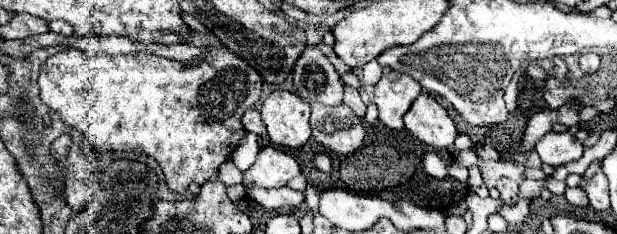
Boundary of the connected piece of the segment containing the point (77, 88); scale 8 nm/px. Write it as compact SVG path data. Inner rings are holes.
M67 49L67 51L61 51L53 57L49 57L39 73L39 87L41 87L41 99L43 103L47 103L53 111L59 113L59 117L73 125L77 131L81 131L85 135L85 139L97 149L97 151L137 151L137 153L147 153L149 157L157 159L159 165L163 167L165 171L165 179L167 179L167 185L173 193L183 193L187 191L189 183L205 183L209 179L215 179L217 177L217 167L227 161L231 157L231 153L237 149L239 145L239 139L245 135L245 129L241 125L241 117L247 109L253 109L253 105L257 103L257 99L261 97L261 85L263 85L263 79L259 77L259 73L249 67L249 65L233 65L233 53L227 51L227 49L211 49L211 51L205 51L205 61L199 61L195 65L187 65L187 63L177 63L177 61L171 61L171 59L165 59L165 57L157 57L157 55L149 55L149 53L137 53L137 55L107 55L107 53L101 53L101 51L83 51L83 49Z

